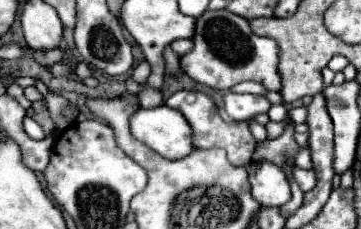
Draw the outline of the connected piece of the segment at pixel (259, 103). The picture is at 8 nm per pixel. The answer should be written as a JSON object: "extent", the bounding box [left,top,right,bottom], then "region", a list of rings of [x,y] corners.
{"extent":[224,94,272,120],"region":[[[228,94],[224,102],[226,112],[234,120],[250,120],[258,114],[266,114],[272,106],[264,96],[252,96],[252,94]]]}

